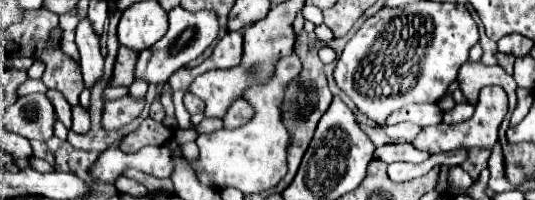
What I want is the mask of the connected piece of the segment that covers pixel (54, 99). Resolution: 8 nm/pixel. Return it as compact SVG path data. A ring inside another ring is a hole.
M46 91L46 97L54 105L56 117L66 125L66 129L70 129L72 127L72 107L66 103L66 99L62 99L62 95L58 95L58 91Z

